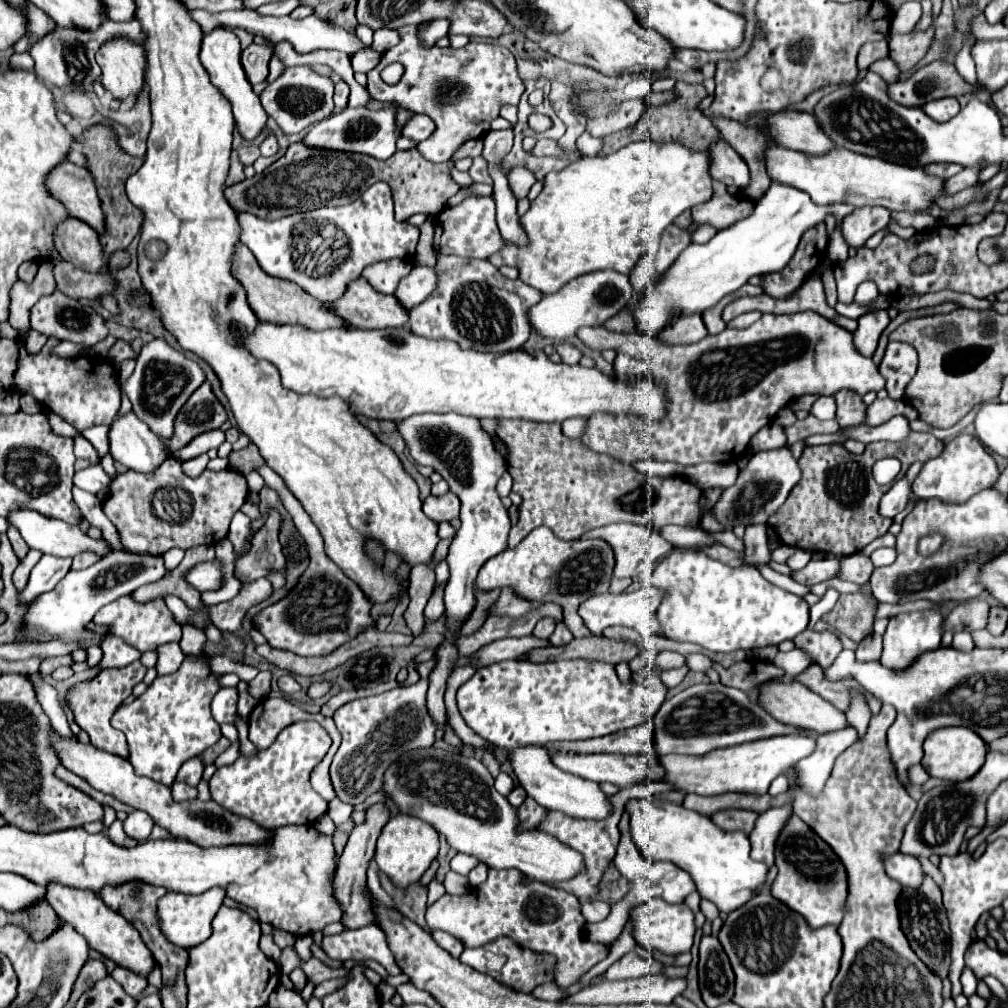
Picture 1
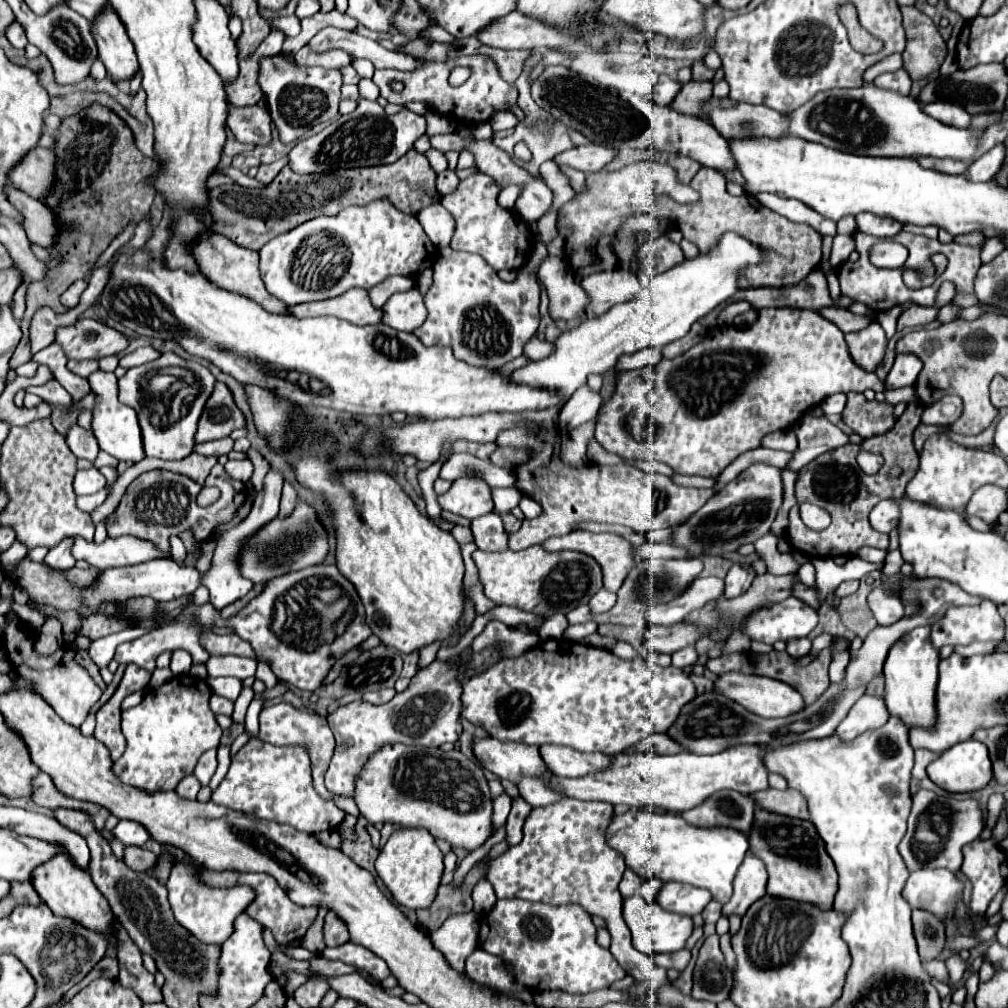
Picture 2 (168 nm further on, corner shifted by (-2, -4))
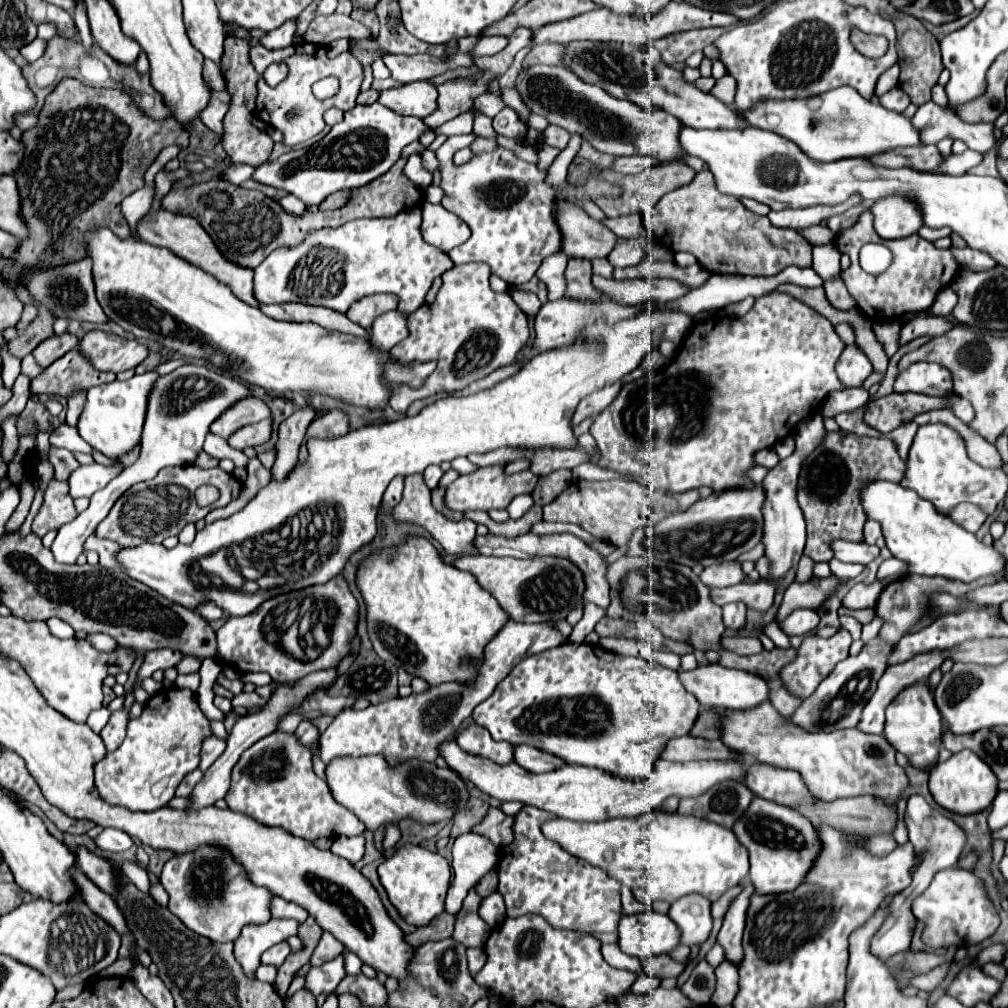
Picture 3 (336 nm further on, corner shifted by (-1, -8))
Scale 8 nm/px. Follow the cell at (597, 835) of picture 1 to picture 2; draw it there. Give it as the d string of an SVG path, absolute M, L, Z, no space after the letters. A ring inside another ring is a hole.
M564 798L556 804L534 808L524 824L524 840L518 846L508 848L498 858L486 862L486 880L494 886L498 898L522 898L530 902L546 904L580 904L588 914L596 914L606 920L612 936L610 952L618 964L634 978L634 984L622 990L632 1000L658 998L658 992L668 984L666 970L656 966L654 960L632 948L630 930L622 920L622 896L618 882L626 868L622 854L608 846L606 828L614 816L612 804L584 802Z

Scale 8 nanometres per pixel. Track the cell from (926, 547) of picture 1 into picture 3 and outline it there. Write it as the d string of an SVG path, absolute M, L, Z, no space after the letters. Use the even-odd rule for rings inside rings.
M879 480L863 484L861 506L867 518L881 524L887 548L891 554L909 564L909 574L945 576L951 580L973 582L977 578L999 574L1005 570L1005 558L993 548L977 540L975 534L957 526L949 516L939 514L929 500L921 500L913 490L901 484Z

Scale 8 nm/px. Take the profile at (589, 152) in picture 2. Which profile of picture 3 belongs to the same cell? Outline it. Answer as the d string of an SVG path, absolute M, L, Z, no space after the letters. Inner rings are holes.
M621 156L615 160L613 170L621 174L639 174L647 172L649 168L657 168L661 164L657 158L647 158L647 156Z

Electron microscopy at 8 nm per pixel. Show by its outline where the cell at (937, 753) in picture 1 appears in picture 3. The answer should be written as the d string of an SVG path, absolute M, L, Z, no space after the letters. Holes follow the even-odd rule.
M961 750L953 754L947 762L941 762L931 770L929 790L933 800L945 810L961 816L977 814L977 812L983 812L997 796L997 776L979 756L975 756L975 752Z

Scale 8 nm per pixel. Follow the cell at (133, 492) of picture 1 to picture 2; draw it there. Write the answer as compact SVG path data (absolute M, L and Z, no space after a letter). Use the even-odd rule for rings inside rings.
M216 464L212 472L208 474L204 484L196 484L194 480L174 474L168 470L150 470L140 474L124 492L118 510L108 518L108 536L138 536L140 540L152 542L156 548L162 548L162 552L170 552L170 538L182 536L184 532L190 532L200 544L216 534L216 528L220 524L228 524L238 506L246 500L246 486L240 480L230 478L224 472L222 464ZM204 486L216 486L222 496L218 502L214 502L208 508L196 506L196 496ZM140 516L140 518L138 518Z

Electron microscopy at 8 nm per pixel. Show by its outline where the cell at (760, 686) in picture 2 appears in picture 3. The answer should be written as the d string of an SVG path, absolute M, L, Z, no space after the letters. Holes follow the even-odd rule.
M705 664L697 666L695 670L679 670L681 684L689 688L689 692L701 702L703 708L727 708L727 710L747 710L755 708L769 700L767 682L759 676L753 676L743 670L721 668L719 664Z

